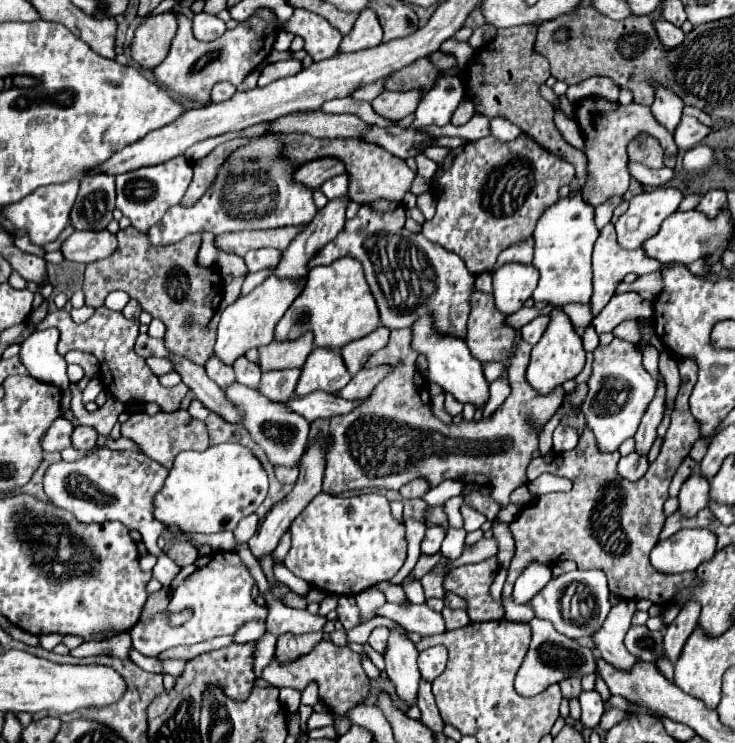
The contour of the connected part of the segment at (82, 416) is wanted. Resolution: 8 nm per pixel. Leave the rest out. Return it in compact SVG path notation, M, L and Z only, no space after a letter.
M71 385L69 391L71 391L71 411L83 425L97 429L97 433L111 433L113 425L117 423L117 417L125 411L125 405L121 401L117 401L115 397L109 397L103 407L99 407L95 413L89 413L83 407L81 391L75 385Z

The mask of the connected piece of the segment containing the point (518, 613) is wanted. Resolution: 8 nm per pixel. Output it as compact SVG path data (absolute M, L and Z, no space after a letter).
M679 391L679 399L677 399L677 407L673 409L673 419L666 432L664 442L659 453L659 457L650 465L649 471L645 473L645 477L641 477L637 483L629 483L625 479L621 479L617 475L617 461L619 461L619 453L599 453L597 445L595 445L595 437L591 433L591 429L587 427L583 431L583 435L579 437L579 443L573 451L567 453L557 453L553 457L551 463L543 463L541 457L535 457L529 467L527 467L527 477L537 479L541 473L553 473L559 477L567 477L573 483L573 489L569 493L549 493L539 497L539 501L535 505L525 507L517 519L509 525L509 531L513 535L515 541L515 555L511 559L511 567L509 567L509 577L505 581L503 587L503 607L505 607L505 619L507 621L517 621L517 623L529 623L535 617L535 611L529 603L519 605L513 601L511 593L513 593L513 581L523 573L523 569L529 563L541 563L547 567L553 567L559 561L571 559L577 563L577 569L601 569L607 575L607 583L611 593L623 597L623 599L649 599L653 605L667 605L673 603L675 595L681 589L689 589L689 587L697 587L699 579L696 577L695 571L685 572L682 574L663 574L653 569L653 565L649 563L649 553L651 549L657 545L659 541L659 533L665 525L665 513L663 513L663 503L669 497L669 483L671 477L675 475L677 467L681 465L681 461L689 455L693 443L699 439L699 423L693 419L693 415L689 413L689 395L691 391Z

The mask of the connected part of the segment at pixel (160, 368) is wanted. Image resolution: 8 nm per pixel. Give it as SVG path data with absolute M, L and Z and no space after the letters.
M147 359L147 365L155 375L165 375L165 373L173 371L171 361L167 361L167 359Z

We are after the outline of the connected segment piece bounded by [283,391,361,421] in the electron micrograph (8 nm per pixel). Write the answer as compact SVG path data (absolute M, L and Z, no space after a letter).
M315 391L305 397L289 397L287 403L283 403L283 405L287 405L287 409L299 413L301 417L307 417L307 421L315 421L315 419L325 419L325 417L349 413L359 403L361 401L345 401L337 395Z

